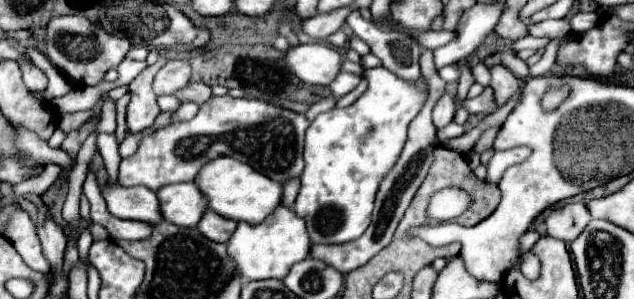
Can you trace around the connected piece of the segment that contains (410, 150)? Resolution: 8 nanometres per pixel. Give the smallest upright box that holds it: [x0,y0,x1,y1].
[311,50,445,274]

